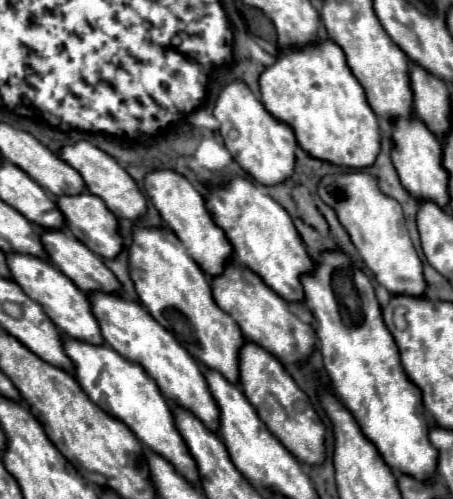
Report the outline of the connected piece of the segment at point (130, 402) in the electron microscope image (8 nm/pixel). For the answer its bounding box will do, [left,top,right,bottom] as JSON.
[62,338,198,482]

